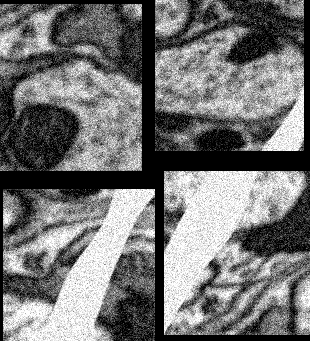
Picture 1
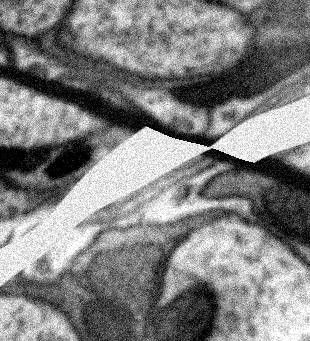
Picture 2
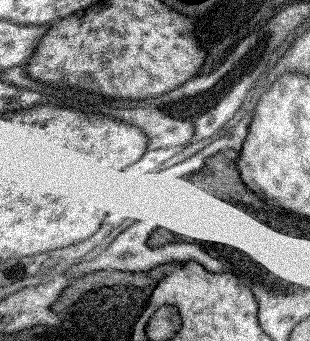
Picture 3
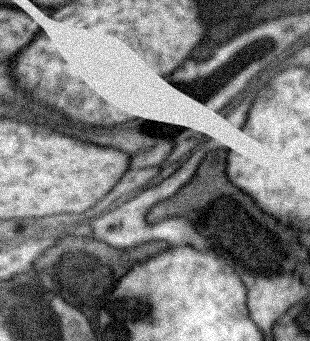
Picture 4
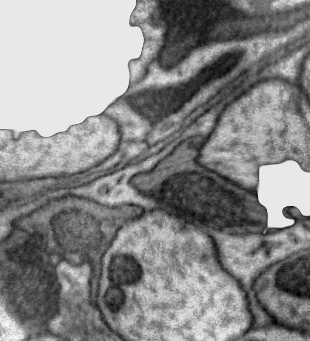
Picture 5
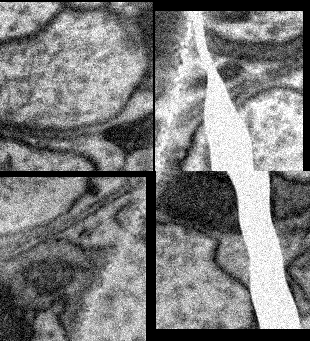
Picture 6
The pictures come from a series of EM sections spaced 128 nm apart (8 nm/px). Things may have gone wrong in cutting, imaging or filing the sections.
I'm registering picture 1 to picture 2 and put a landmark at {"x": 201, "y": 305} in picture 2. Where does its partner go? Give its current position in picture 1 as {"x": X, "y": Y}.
{"x": 35, "y": 132}

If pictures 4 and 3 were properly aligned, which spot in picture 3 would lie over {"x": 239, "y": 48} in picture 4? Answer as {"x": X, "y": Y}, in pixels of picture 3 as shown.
{"x": 220, "y": 72}

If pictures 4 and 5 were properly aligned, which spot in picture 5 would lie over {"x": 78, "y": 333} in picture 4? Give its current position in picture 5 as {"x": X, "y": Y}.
{"x": 80, "y": 298}

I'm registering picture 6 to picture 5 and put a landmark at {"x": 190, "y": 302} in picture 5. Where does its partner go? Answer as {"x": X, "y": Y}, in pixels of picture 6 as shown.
{"x": 190, "y": 298}

